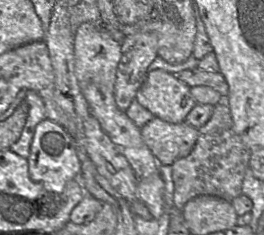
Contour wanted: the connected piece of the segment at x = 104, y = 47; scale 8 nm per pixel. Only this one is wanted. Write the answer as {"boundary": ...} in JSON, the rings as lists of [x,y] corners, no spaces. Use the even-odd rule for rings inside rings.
{"boundary":[[[86,22],[74,31],[75,75],[87,102],[89,113],[127,159],[137,179],[143,179],[158,174],[159,164],[142,140],[140,128],[116,105],[114,85],[120,59],[121,43],[116,41],[101,25]]]}

